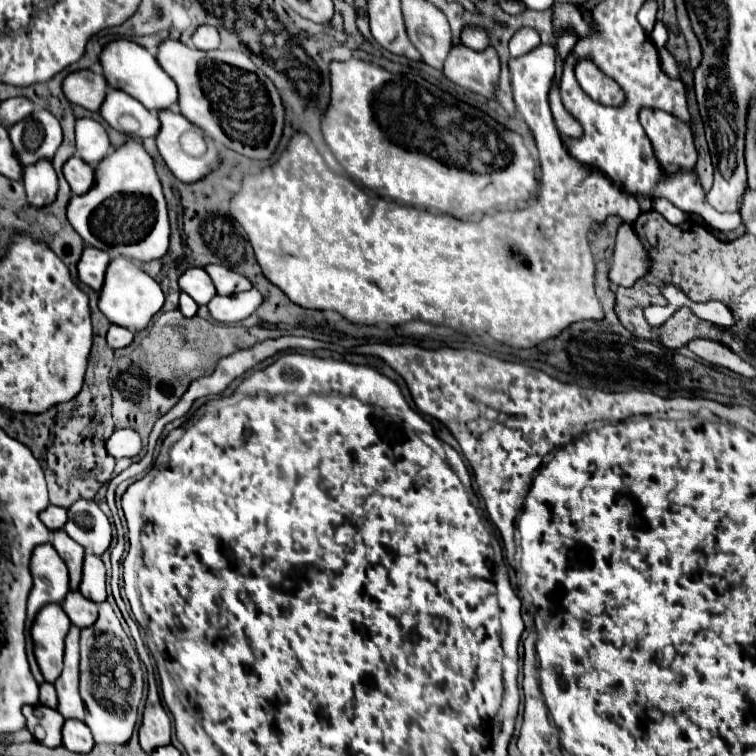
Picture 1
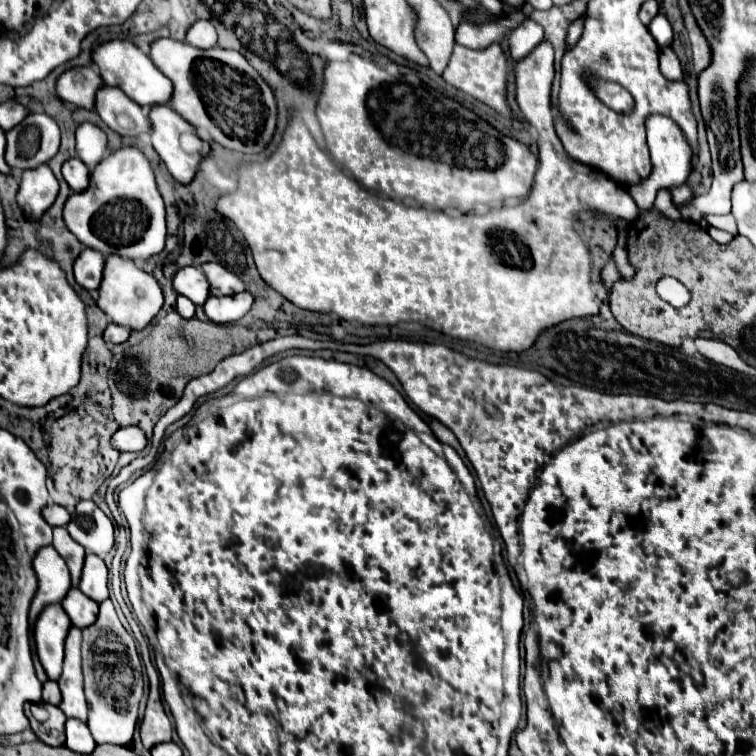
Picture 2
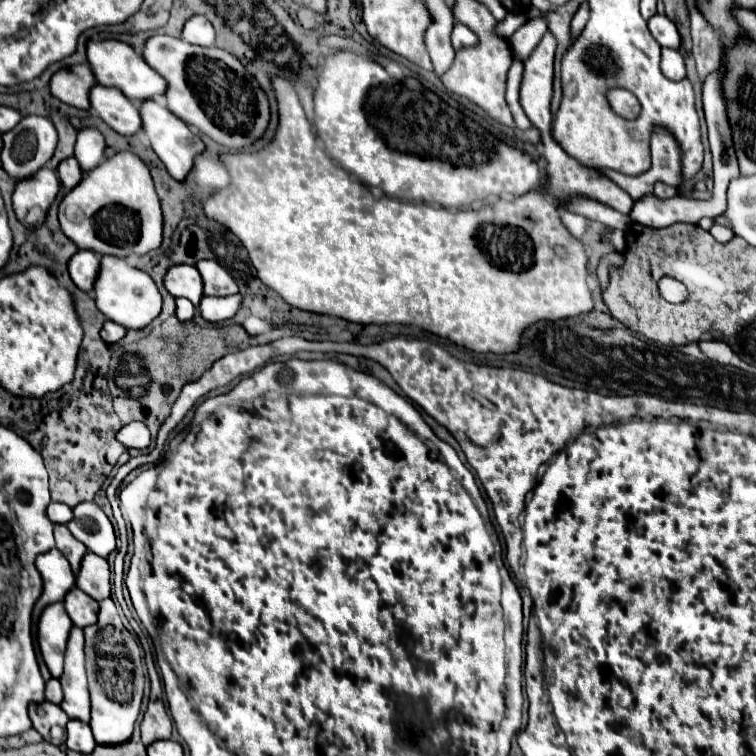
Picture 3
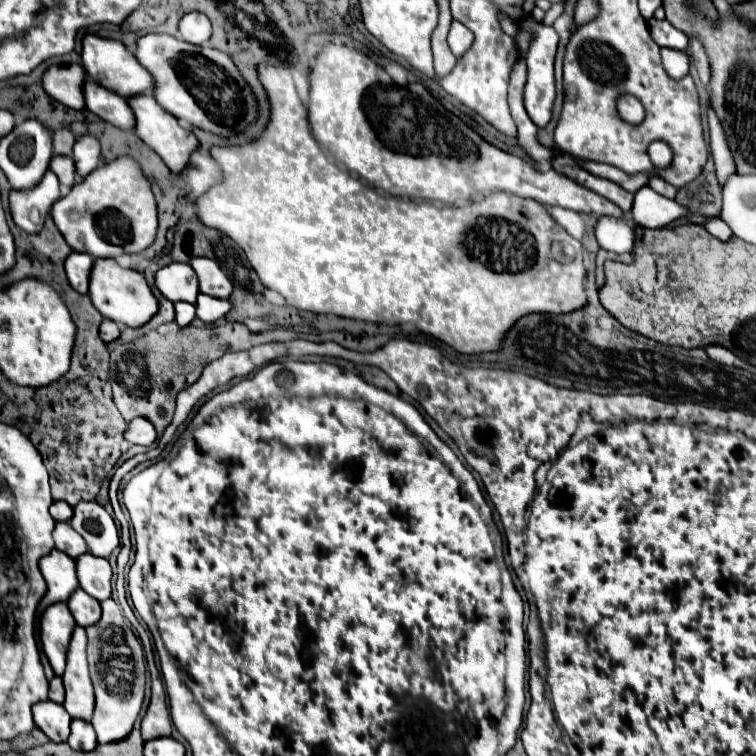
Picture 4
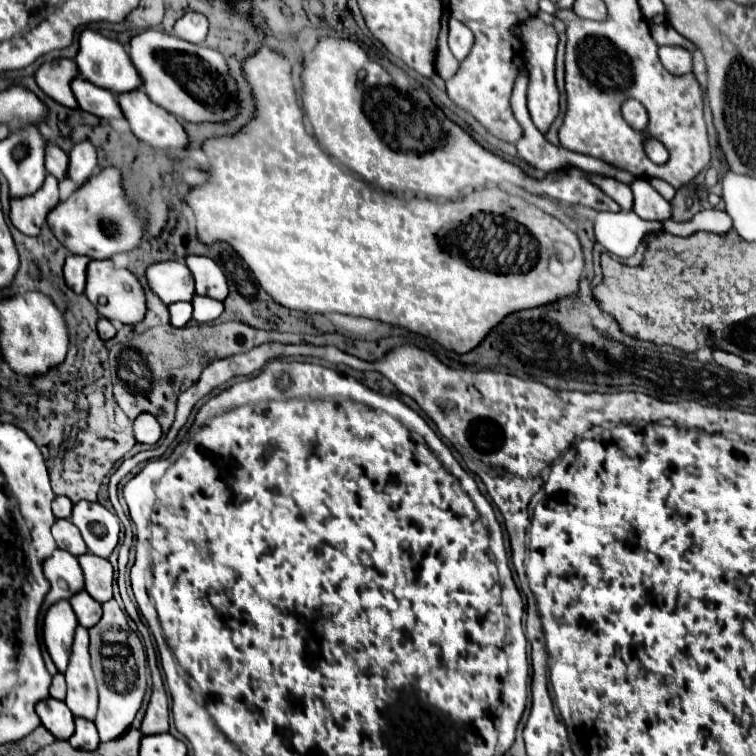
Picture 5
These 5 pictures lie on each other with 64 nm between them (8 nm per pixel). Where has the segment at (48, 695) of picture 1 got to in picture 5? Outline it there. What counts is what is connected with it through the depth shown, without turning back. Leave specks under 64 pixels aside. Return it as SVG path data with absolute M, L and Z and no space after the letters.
M62 674L54 676L54 682L50 686L50 696L56 700L64 700L66 698L66 680Z

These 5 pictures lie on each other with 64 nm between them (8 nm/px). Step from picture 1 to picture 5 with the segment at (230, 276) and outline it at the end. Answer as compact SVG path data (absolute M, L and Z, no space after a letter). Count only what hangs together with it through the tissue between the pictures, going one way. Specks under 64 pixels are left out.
M186 256L184 262L194 276L198 296L208 296L214 300L224 300L228 296L226 276L222 274L222 270L218 268L218 264L212 258Z

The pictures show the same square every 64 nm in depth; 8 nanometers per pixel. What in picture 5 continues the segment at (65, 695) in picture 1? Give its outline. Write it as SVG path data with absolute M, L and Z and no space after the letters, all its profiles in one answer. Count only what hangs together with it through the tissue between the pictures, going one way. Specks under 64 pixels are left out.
M82 626L76 628L70 664L64 676L68 684L68 696L64 700L66 706L72 710L74 716L94 720L98 712L98 686L90 664L88 630L84 630Z

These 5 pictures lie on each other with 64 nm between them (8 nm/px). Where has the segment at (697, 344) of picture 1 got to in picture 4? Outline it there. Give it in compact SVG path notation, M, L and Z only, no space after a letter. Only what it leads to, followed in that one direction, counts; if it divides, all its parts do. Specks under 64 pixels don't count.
M708 346L706 352L708 352L708 356L710 356L714 362L724 364L724 366L734 366L734 368L736 368L736 360L738 360L738 358L736 358L732 352L728 352L726 348L720 348L720 346Z

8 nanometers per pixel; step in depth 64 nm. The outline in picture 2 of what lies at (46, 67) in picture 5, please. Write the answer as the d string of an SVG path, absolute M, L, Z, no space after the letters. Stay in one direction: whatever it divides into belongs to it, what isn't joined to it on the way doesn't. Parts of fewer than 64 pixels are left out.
M90 66L70 68L60 74L56 80L56 94L60 100L70 102L78 108L94 108L94 94L96 88L102 86L102 78Z

